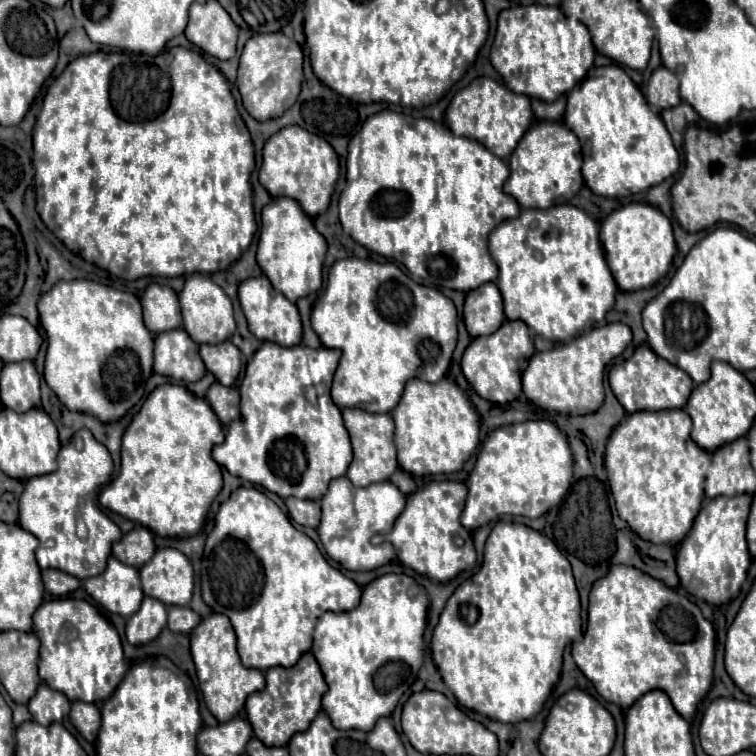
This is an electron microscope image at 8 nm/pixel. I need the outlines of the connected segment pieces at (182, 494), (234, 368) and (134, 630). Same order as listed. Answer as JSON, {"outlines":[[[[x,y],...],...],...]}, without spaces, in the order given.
{"outlines":[[[[160,385],[156,387],[142,409],[132,419],[130,427],[122,437],[122,465],[120,475],[104,487],[100,493],[100,503],[122,515],[128,521],[140,523],[160,537],[190,537],[196,535],[204,523],[204,517],[222,489],[222,471],[220,465],[212,459],[212,447],[224,441],[222,425],[212,413],[208,401],[192,395],[182,385]]],[[[224,341],[220,345],[200,345],[200,357],[218,383],[226,387],[236,383],[242,369],[242,355],[232,341]]],[[[144,597],[140,609],[132,617],[128,617],[126,639],[130,645],[146,645],[158,637],[164,625],[166,625],[166,605],[152,597]]]]}

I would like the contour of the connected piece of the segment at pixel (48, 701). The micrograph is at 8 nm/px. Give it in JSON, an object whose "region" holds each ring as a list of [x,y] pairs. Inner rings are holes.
{"region":[[[40,683],[36,695],[28,703],[28,709],[40,725],[50,725],[50,723],[58,723],[64,717],[68,717],[70,701],[62,693]]]}

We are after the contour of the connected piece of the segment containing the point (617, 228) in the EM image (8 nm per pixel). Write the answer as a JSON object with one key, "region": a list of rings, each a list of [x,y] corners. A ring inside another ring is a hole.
{"region":[[[628,203],[612,211],[600,224],[600,241],[606,249],[606,263],[620,291],[638,291],[654,285],[670,269],[676,241],[668,217],[644,203]]]}

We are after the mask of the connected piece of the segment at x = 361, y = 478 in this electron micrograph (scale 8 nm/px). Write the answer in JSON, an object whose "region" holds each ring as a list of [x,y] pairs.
{"region":[[[342,409],[344,425],[350,433],[352,439],[352,449],[354,449],[354,459],[346,471],[346,477],[354,485],[370,485],[376,481],[386,481],[396,469],[398,469],[398,459],[396,459],[396,447],[394,447],[394,421],[388,413],[382,415],[372,415],[360,409]]]}

